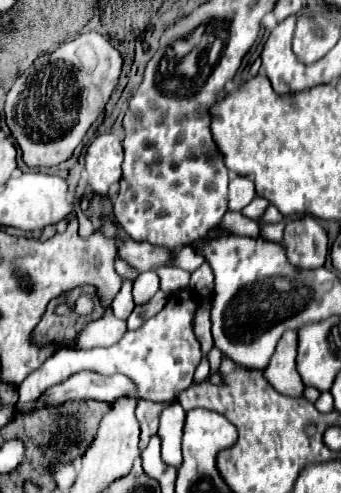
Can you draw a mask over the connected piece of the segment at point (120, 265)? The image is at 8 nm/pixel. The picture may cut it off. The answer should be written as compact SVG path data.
M116 256L115 259L115 270L123 278L134 281L139 273L134 268L130 267L124 260Z

